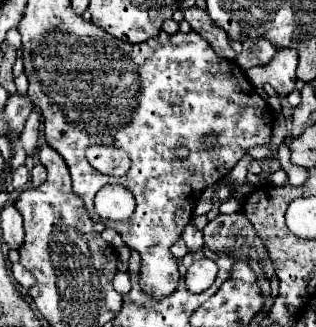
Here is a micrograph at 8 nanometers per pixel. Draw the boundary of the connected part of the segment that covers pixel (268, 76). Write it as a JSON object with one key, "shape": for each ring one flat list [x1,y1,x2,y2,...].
{"shape":[[278,47,272,61,264,67,252,67,246,71,246,77,254,87,262,87,264,83,270,83,280,97,286,97,294,91,296,83,296,65,298,65,298,53,296,49]]}

